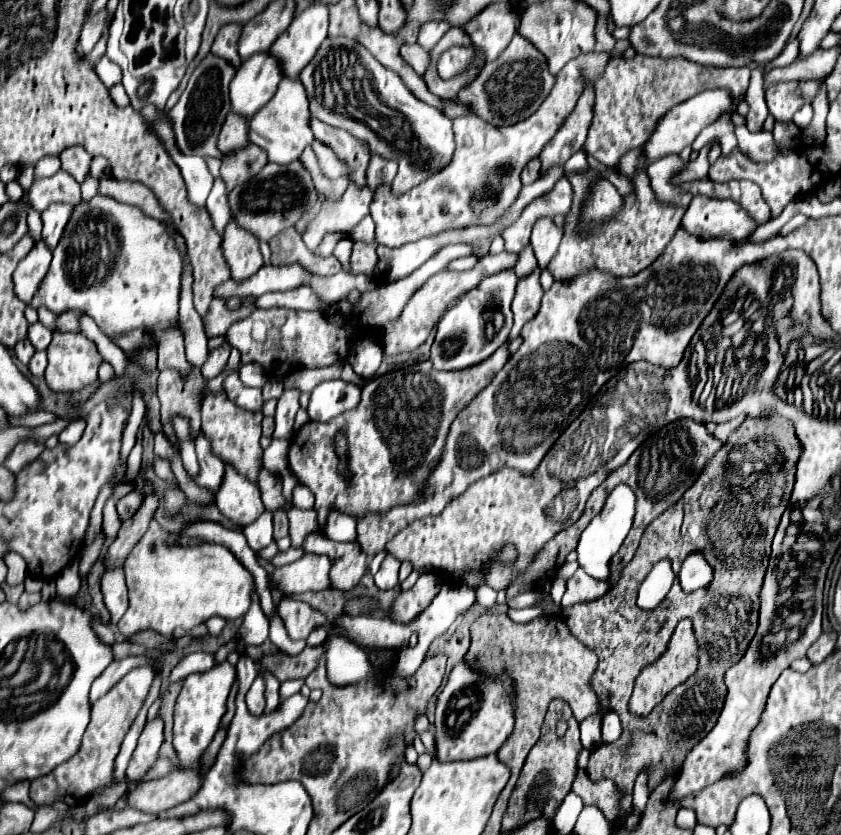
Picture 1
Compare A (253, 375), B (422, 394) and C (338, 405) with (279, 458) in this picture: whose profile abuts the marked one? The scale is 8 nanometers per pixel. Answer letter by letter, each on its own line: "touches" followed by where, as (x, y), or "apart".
A: apart
B: touches (288, 453)
C: apart

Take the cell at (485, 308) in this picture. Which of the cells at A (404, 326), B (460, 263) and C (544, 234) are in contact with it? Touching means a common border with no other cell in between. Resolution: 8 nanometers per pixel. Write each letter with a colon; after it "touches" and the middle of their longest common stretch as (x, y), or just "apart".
A: touches (469, 290)
B: apart
C: apart

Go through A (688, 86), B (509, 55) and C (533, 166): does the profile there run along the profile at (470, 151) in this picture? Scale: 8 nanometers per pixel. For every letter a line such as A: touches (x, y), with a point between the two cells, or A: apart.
A: touches (603, 72)
B: touches (522, 119)
C: touches (524, 167)

